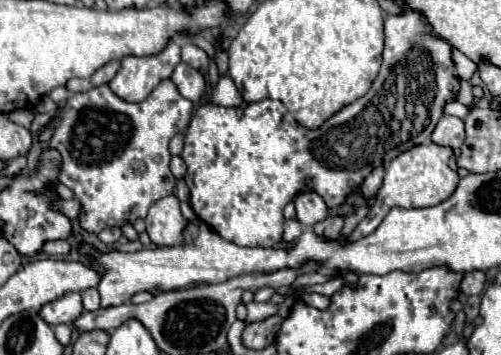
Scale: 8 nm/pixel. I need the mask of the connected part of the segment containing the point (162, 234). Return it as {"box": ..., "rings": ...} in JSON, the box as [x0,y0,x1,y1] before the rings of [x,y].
{"box":[145,195,185,247],"rings":[[[169,195],[167,199],[159,199],[159,203],[151,205],[151,211],[145,217],[147,235],[157,247],[175,247],[183,243],[185,219],[179,211],[179,199]]]}

